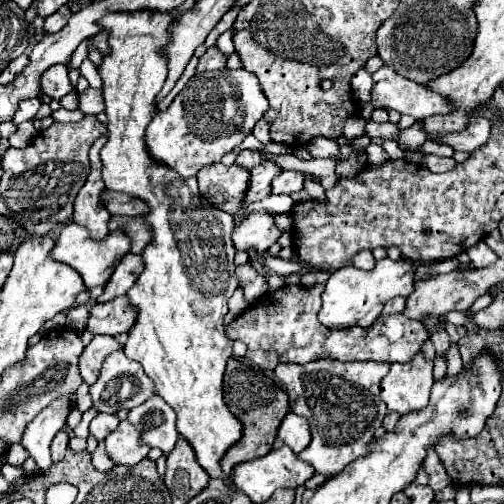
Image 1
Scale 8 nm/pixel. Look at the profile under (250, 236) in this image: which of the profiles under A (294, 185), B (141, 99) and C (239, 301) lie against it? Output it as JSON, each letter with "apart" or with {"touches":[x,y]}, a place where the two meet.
{"A":"apart","B":{"touches":[231,237]},"C":"apart"}

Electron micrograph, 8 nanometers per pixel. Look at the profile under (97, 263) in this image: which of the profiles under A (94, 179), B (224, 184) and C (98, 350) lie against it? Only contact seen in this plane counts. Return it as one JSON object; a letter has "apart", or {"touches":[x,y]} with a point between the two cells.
{"A":{"touches":[89,232]},"B":"apart","C":"apart"}

